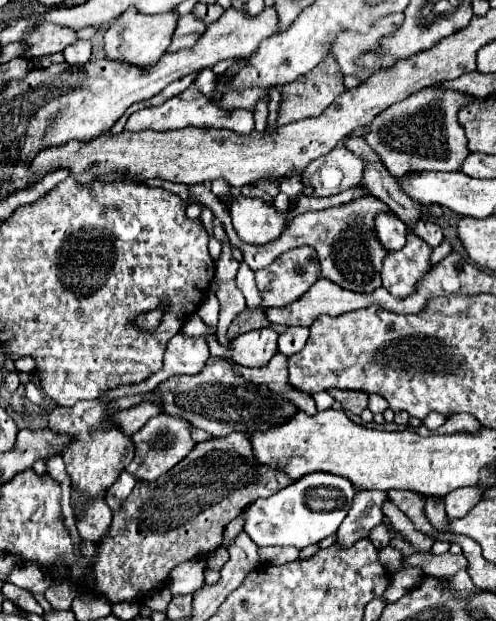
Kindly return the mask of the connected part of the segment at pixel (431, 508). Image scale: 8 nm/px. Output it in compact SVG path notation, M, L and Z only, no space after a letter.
M427 497L427 503L425 503L425 515L429 517L431 525L437 529L437 531L447 531L445 523L447 523L447 515L445 515L445 503L441 497Z

